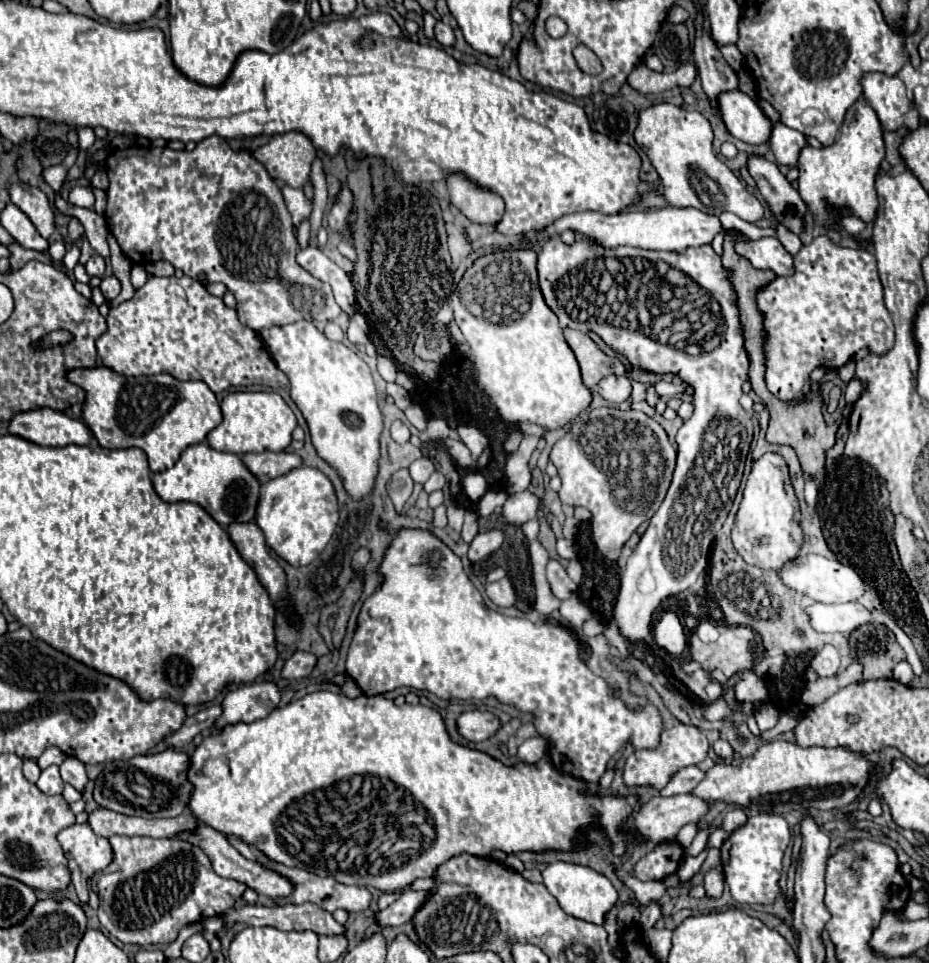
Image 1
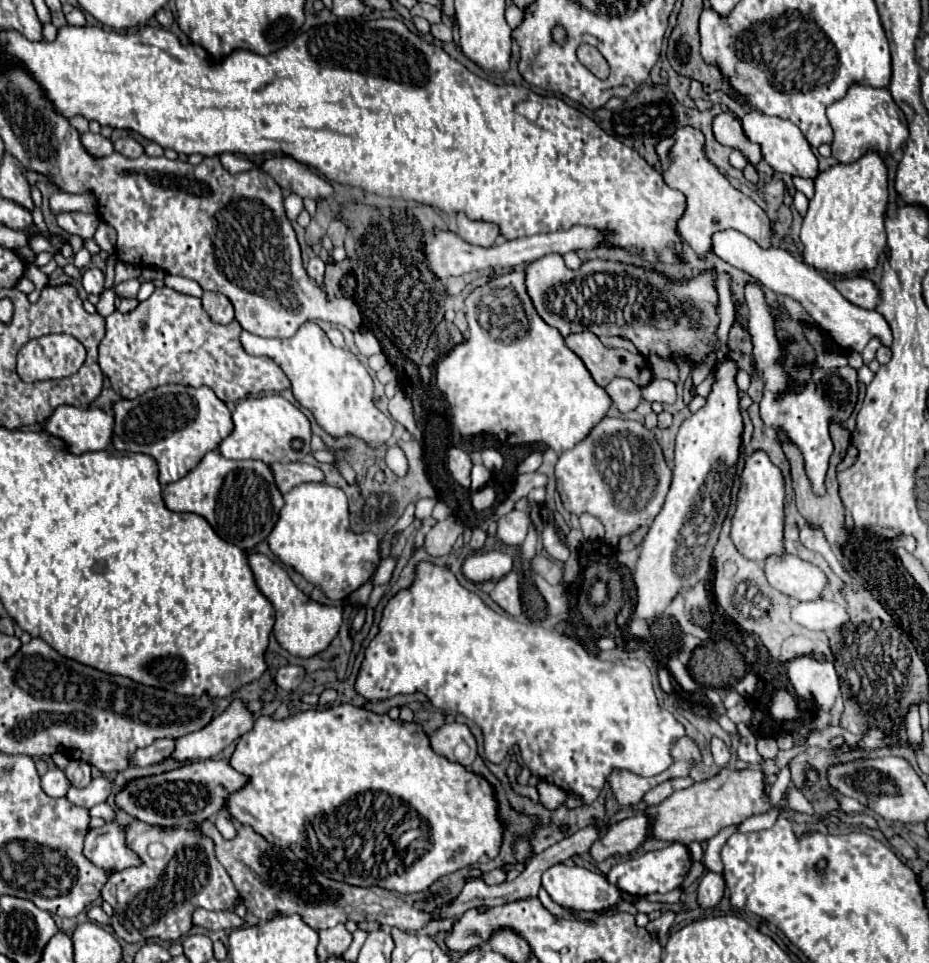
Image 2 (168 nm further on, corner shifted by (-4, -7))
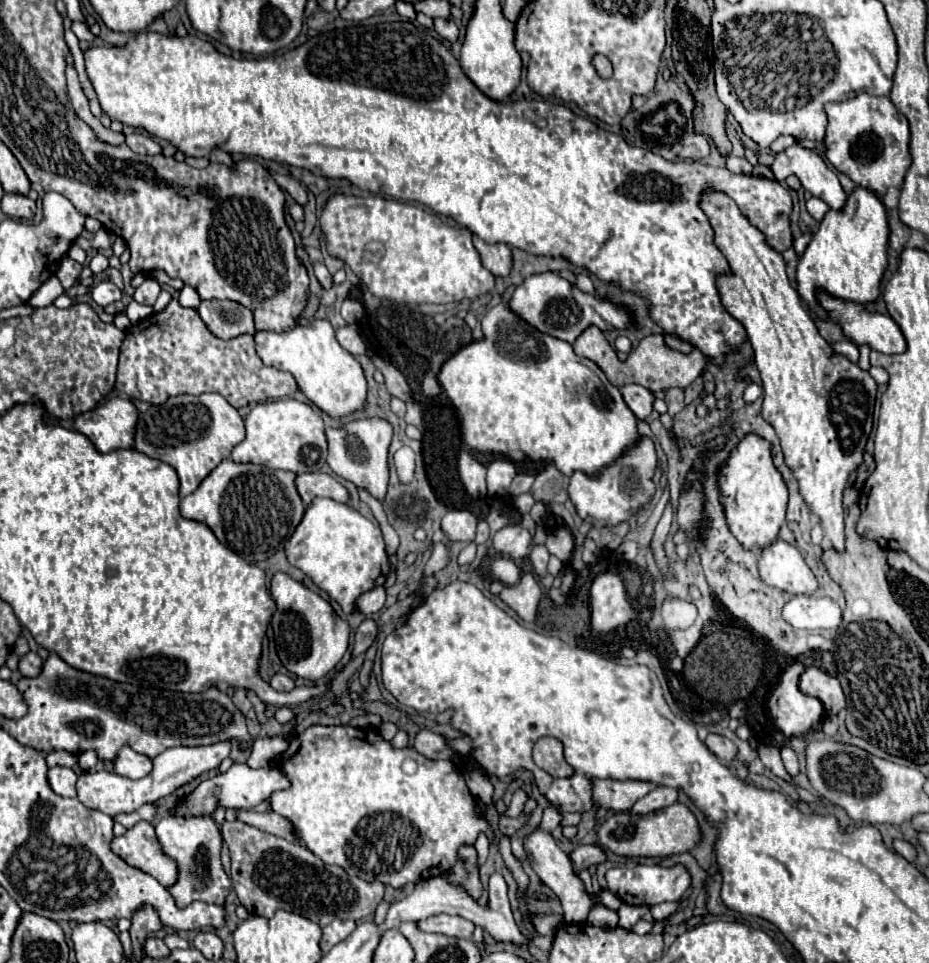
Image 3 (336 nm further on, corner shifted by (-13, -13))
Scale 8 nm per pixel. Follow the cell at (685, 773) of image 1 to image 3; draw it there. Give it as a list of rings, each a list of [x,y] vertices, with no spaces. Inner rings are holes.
[[[655,787],[653,791],[649,791],[645,797],[641,797],[633,807],[631,807],[631,815],[647,815],[653,813],[657,809],[669,807],[677,801],[677,791],[669,789],[669,787]]]

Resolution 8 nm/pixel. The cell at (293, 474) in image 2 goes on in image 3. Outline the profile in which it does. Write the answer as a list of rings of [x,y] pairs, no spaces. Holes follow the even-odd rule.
[[[327,473],[297,475],[297,489],[305,505],[311,505],[315,497],[329,497],[339,503],[349,503],[349,491]]]

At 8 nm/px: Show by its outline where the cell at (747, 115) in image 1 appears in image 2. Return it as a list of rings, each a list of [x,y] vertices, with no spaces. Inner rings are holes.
[[[750,111],[742,117],[742,129],[752,143],[758,143],[762,147],[762,157],[776,171],[788,173],[788,175],[802,175],[802,177],[810,177],[810,179],[814,179],[818,175],[818,161],[816,161],[806,137],[794,123],[784,121],[780,117],[768,117],[758,111]]]

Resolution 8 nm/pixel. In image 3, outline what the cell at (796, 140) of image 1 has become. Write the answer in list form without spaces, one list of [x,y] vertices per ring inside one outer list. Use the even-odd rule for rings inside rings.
[[[811,197],[811,199],[807,201],[807,211],[809,211],[809,215],[811,215],[815,221],[821,221],[823,215],[829,211],[829,207],[827,207],[827,203],[823,203],[821,199]]]

